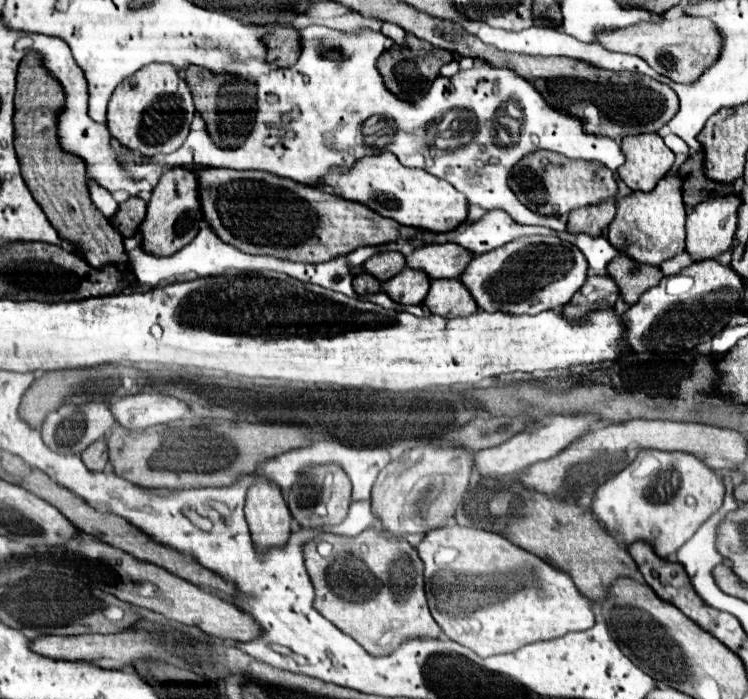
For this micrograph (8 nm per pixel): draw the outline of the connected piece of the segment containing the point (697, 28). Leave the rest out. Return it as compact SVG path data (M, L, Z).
M681 16L679 20L661 20L659 24L641 22L639 26L617 30L617 32L605 32L599 36L599 44L611 52L623 52L623 54L635 54L643 58L657 74L671 78L679 84L693 84L699 80L699 76L717 62L721 54L723 38L719 34L719 28L707 20L707 18L693 18L693 16Z

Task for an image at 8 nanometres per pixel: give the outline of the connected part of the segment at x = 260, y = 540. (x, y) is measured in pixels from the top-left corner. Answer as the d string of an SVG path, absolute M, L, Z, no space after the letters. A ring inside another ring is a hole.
M259 478L247 492L245 518L257 552L285 546L291 534L291 516L279 488Z

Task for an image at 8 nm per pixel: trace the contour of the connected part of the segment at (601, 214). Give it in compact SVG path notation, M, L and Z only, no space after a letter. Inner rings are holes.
M607 200L605 204L599 206L579 208L569 214L567 232L601 236L613 218L615 218L615 200Z

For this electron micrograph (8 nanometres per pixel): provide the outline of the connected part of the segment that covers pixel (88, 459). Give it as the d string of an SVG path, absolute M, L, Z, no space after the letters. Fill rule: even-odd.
M105 440L101 442L93 442L85 452L81 452L81 460L87 466L87 470L91 472L103 472L107 466L107 448L105 448Z

